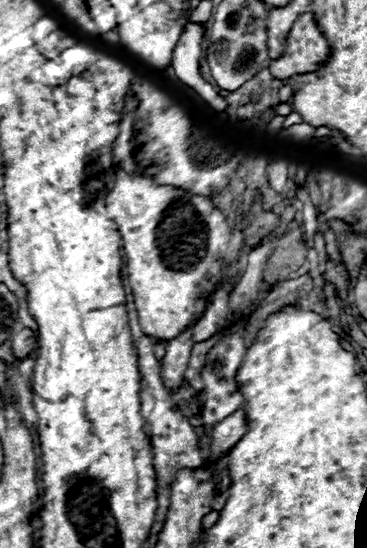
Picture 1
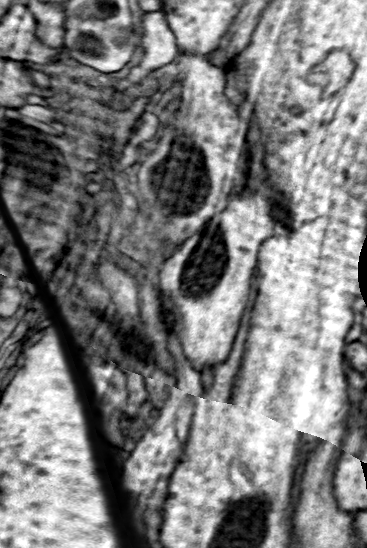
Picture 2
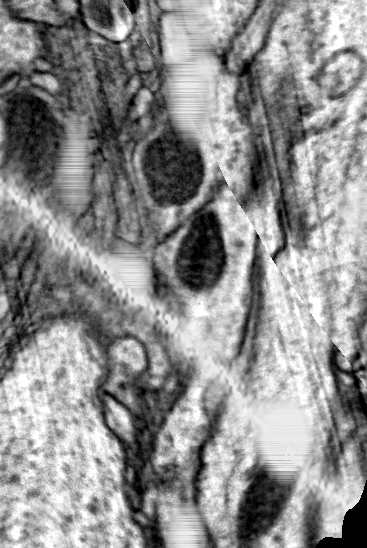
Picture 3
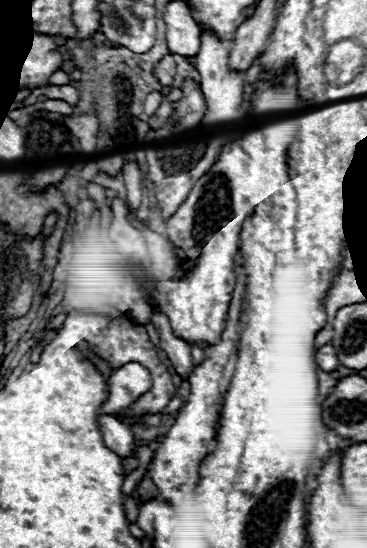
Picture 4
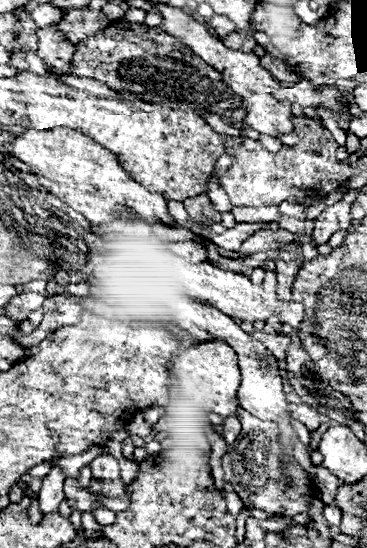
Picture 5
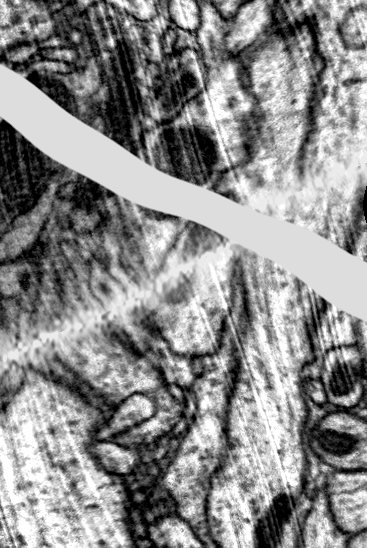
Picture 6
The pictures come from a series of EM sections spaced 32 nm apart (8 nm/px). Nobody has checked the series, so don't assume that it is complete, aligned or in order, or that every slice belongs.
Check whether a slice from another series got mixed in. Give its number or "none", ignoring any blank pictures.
5

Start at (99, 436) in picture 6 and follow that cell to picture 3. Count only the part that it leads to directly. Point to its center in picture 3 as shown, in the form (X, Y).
(126, 360)

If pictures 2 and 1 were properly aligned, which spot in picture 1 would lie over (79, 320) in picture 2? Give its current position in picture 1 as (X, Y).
(292, 292)

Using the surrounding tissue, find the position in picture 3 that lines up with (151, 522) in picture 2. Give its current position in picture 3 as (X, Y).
(189, 493)

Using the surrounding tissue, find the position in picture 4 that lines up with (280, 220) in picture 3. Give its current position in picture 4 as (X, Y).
(284, 171)

